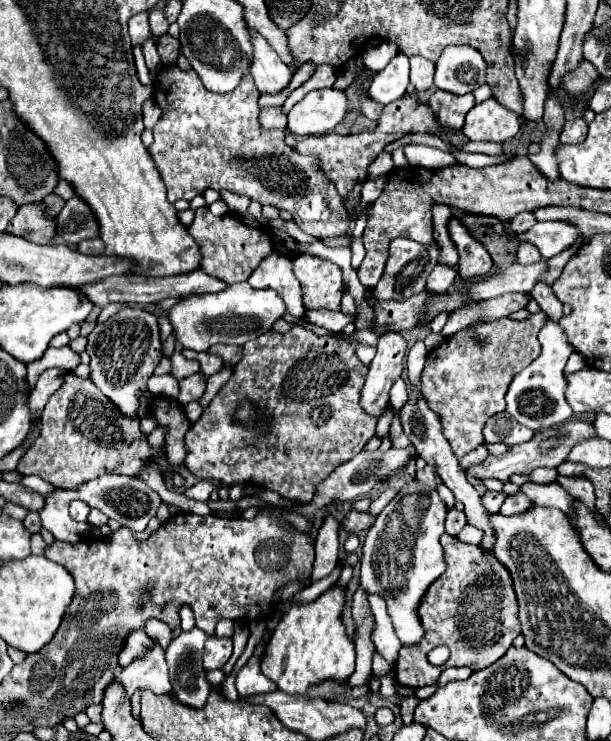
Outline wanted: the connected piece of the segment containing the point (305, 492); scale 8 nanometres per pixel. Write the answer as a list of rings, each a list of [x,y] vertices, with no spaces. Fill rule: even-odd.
[[[294,326],[286,334],[266,332],[258,336],[244,344],[244,356],[232,368],[230,380],[204,408],[200,420],[192,422],[188,436],[184,436],[184,446],[188,448],[186,468],[200,480],[258,484],[288,500],[310,502],[316,486],[326,480],[336,466],[354,458],[376,432],[378,418],[368,416],[368,412],[360,408],[360,392],[366,374],[368,366],[356,358],[352,346],[344,340],[320,338],[300,326]],[[244,400],[256,406],[258,414],[264,418],[262,426],[250,428],[236,422],[236,412]]]

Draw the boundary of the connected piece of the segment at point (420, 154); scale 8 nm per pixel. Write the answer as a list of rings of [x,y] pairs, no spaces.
[[[407,145],[404,153],[409,165],[414,167],[438,170],[457,163],[452,154],[425,145]]]

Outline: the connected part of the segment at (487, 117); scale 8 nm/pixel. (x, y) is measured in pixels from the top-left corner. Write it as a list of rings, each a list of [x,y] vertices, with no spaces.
[[[494,98],[476,104],[466,114],[464,134],[470,140],[492,140],[492,142],[506,142],[516,136],[520,130],[518,116],[498,104]]]

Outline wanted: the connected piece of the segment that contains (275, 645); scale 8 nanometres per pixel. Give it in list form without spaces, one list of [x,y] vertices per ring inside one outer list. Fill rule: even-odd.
[[[334,584],[320,594],[314,602],[292,602],[290,610],[282,614],[282,620],[272,632],[266,646],[266,658],[262,674],[278,684],[288,694],[304,694],[310,684],[326,678],[346,680],[354,672],[354,644],[346,634],[342,622],[342,608],[346,602],[346,586]]]

